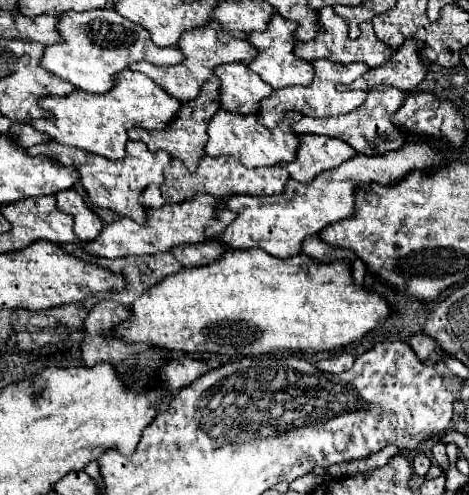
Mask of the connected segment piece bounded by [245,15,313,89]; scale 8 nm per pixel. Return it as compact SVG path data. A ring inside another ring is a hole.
M273 15L269 21L269 27L265 31L253 31L249 33L249 43L257 49L257 57L249 63L245 63L253 73L257 73L265 83L269 83L273 89L283 89L291 85L307 85L313 79L313 67L297 59L293 55L293 31L297 29L297 23L283 19L281 15Z

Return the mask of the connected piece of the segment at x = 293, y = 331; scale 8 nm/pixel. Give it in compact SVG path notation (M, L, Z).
M225 251L219 259L215 259L209 265L203 267L193 267L193 269L181 269L177 275L169 275L165 279L161 279L161 283L155 283L149 291L143 291L141 297L135 299L129 319L121 321L117 325L117 335L121 335L121 339L129 339L129 343L149 343L151 347L167 347L167 351L175 351L175 353L223 353L223 355L257 355L257 353L277 353L277 351L333 351L333 349L341 349L353 341L359 341L367 331L375 329L381 321L385 321L389 315L389 305L387 301L353 283L351 279L351 269L347 263L343 261L333 261L333 263L317 263L305 255L293 255L289 259L277 259L265 251Z

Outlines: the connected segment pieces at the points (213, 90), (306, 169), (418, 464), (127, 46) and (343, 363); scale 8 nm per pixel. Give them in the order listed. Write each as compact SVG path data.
M211 77L203 83L201 93L197 95L197 99L191 101L183 101L181 103L181 111L177 111L177 119L173 119L173 123L169 123L169 127L165 127L165 131L147 131L147 139L143 139L147 143L147 147L151 151L167 151L171 157L177 157L185 163L185 167L189 171L197 169L199 159L205 155L205 143L207 143L207 125L211 121L211 117L215 115L215 111L219 109L219 79Z
M301 135L301 147L293 163L283 163L295 181L311 183L321 171L333 169L339 163L355 157L357 151L341 139L325 139L325 135Z
M417 453L417 455L415 455L415 459L413 459L413 471L415 471L415 475L425 477L425 473L429 471L429 467L431 467L429 457L427 457L425 453Z
M113 9L83 13L67 11L65 15L59 15L57 33L61 35L61 43L45 47L41 65L87 93L107 93L113 85L115 73L127 69L131 63L147 61L157 67L169 67L183 61L177 47L157 47L143 27L129 23L129 19Z
M343 353L343 355L335 355L335 357L329 357L329 359L317 361L317 369L327 371L327 373L343 373L343 371L351 369L353 361L355 361L353 355Z

